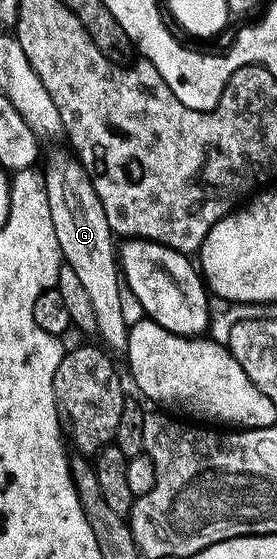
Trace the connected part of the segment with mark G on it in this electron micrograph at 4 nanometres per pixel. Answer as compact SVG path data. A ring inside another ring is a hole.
M68 151L57 152L49 160L49 165L43 168L45 174L45 204L51 206L51 226L53 227L53 239L56 251L60 252L61 259L79 277L79 283L83 285L83 291L91 302L91 310L95 313L97 323L96 335L101 336L100 343L110 353L124 353L129 341L129 325L123 320L122 301L119 299L120 288L123 285L119 273L119 252L115 247L115 237L109 229L107 214L103 214L103 202L99 194L95 194L95 186L91 178L85 173L85 167L76 155Z

